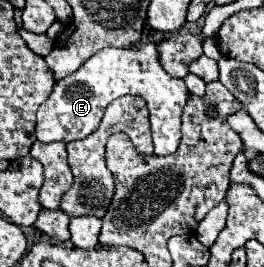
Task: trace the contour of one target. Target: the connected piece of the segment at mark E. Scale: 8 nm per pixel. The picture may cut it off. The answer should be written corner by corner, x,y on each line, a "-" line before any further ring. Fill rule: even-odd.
137,42
129,48
103,48
77,72
55,82
51,98
37,111
35,134
43,143
73,142
99,126
107,104
125,94
135,94
147,102
154,154
173,154
181,140
181,112
187,102
187,86
181,78
169,76
159,62
159,42

